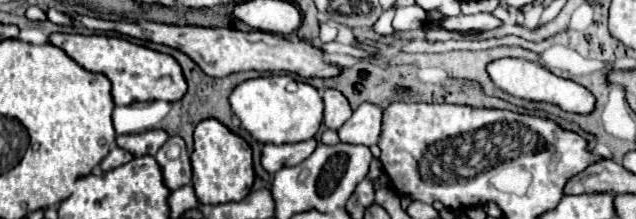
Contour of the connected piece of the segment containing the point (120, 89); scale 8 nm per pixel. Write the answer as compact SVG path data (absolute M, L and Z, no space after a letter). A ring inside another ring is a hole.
M52 34L50 42L62 48L70 58L74 58L82 68L90 72L102 72L112 82L112 96L116 106L128 106L134 102L148 100L164 100L176 102L182 100L188 92L188 84L184 80L182 66L170 56L146 46L138 46L118 36L102 36L102 34Z

